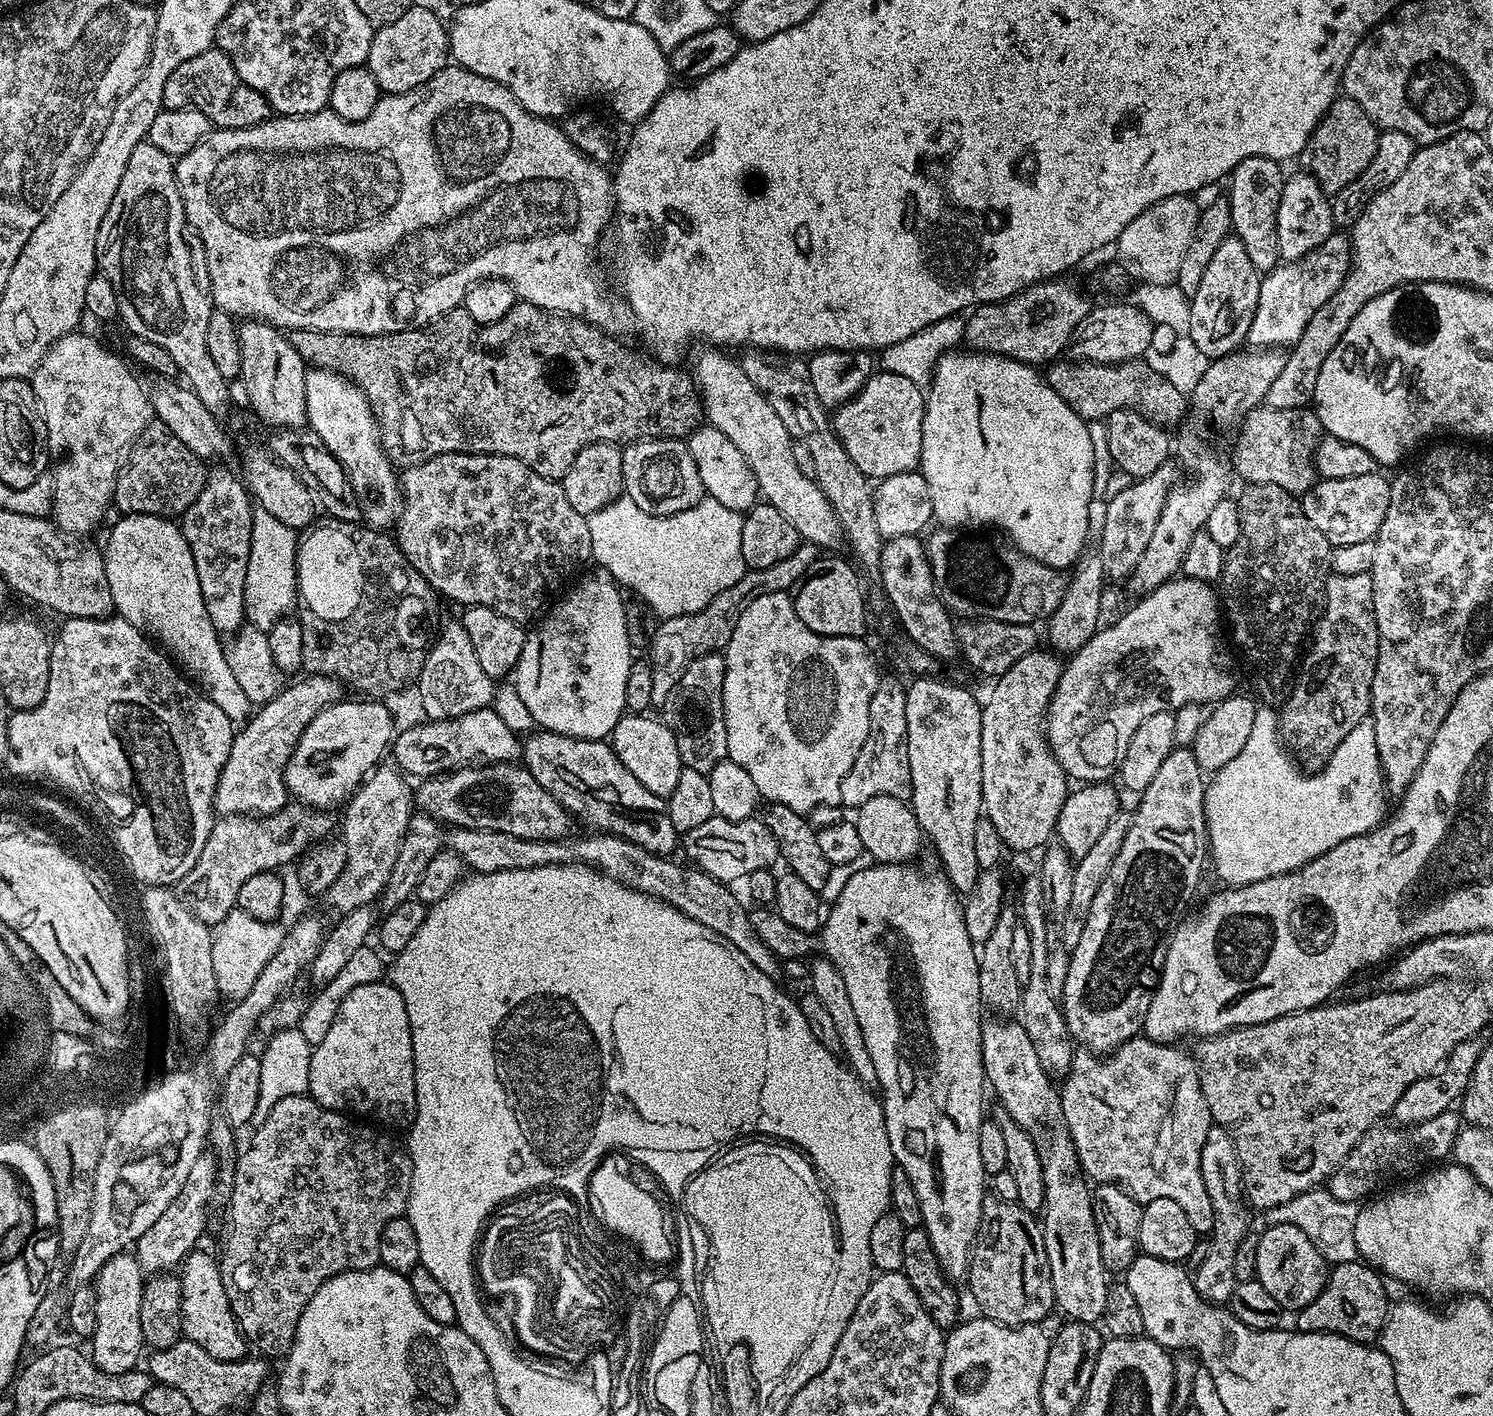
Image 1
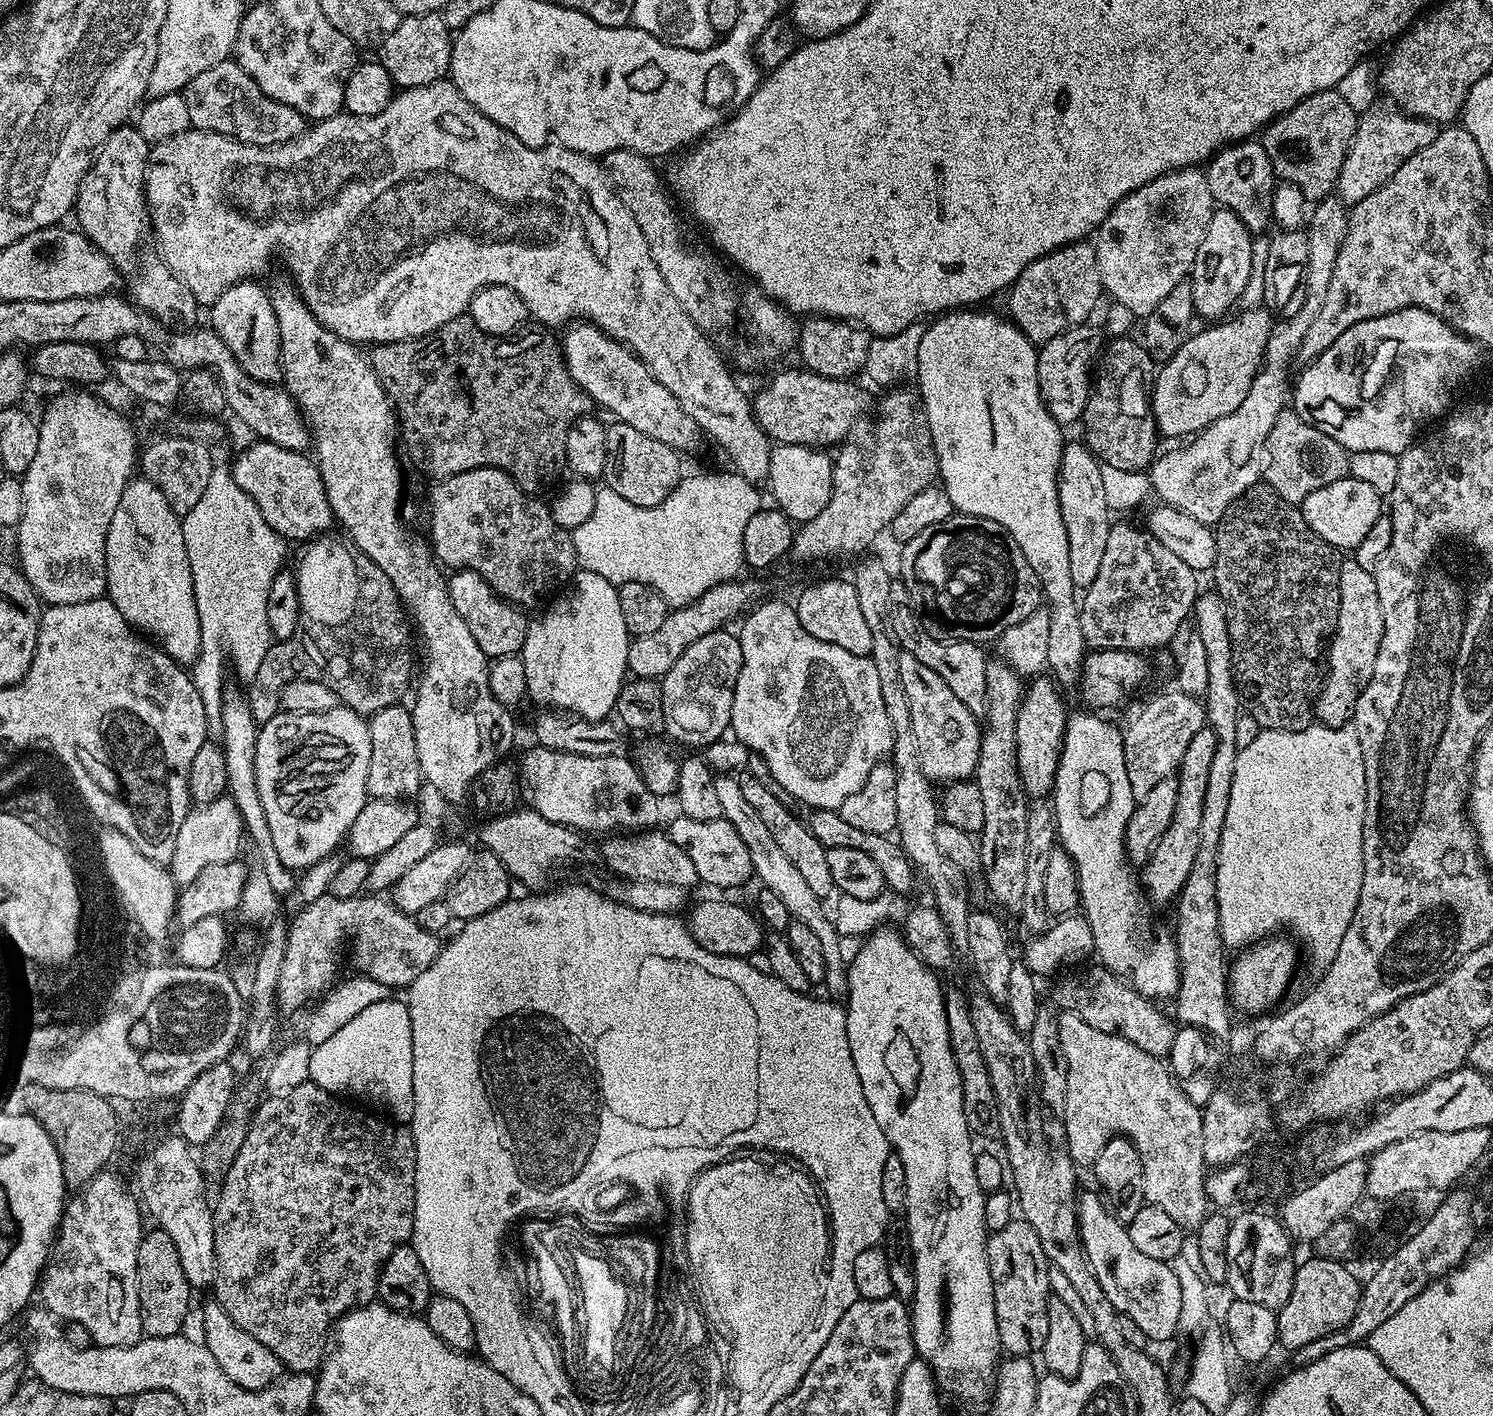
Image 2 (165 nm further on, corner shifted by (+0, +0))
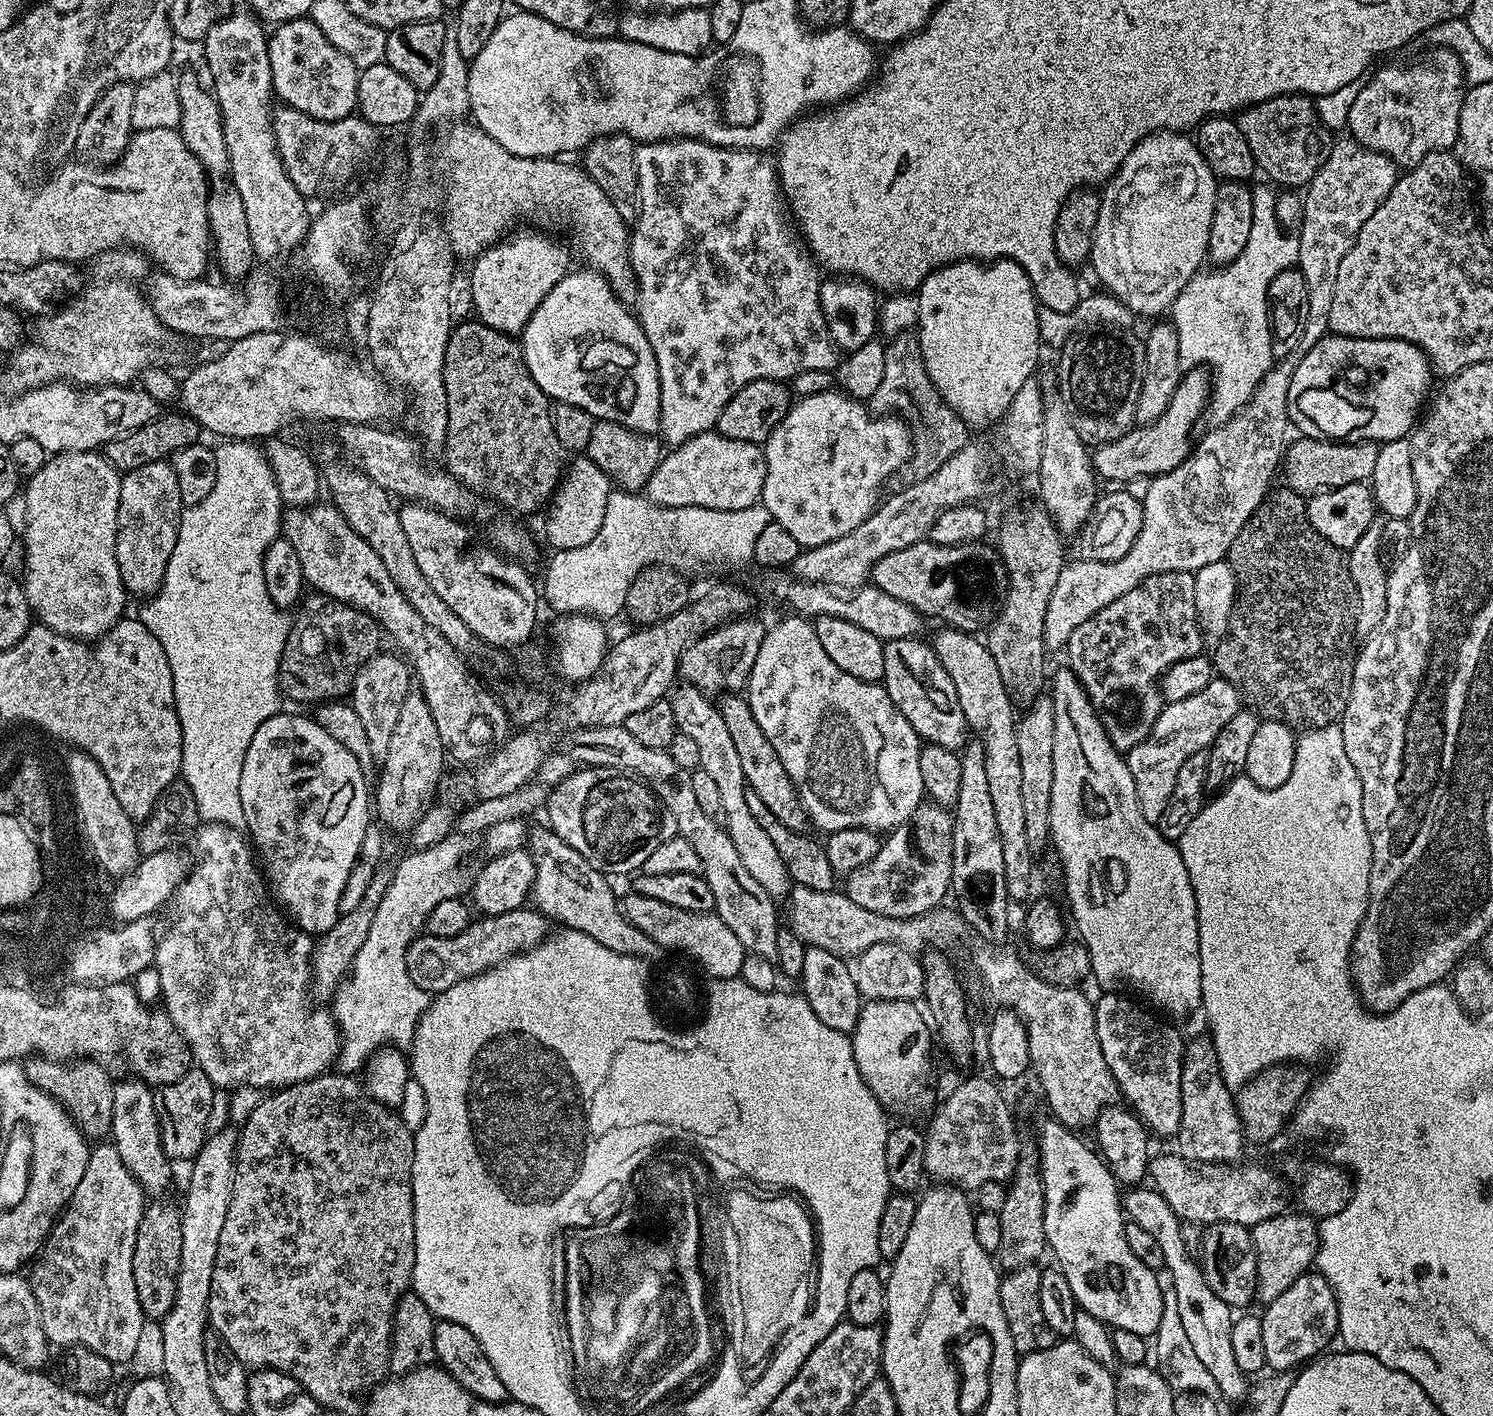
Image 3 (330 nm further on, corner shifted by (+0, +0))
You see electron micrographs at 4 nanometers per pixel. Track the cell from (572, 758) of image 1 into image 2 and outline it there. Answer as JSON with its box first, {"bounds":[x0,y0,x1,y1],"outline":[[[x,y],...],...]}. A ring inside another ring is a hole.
{"bounds":[600,830,701,890],"outline":[[[644,830],[639,834],[612,834],[600,844],[600,856],[604,864],[613,872],[613,877],[622,880],[645,880],[646,882],[670,882],[670,886],[682,886],[686,890],[701,883],[694,862],[674,842],[664,830]]]}

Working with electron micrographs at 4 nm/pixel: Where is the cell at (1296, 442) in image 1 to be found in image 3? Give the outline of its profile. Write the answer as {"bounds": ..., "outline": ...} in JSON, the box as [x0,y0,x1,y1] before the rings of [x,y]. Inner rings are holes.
{"bounds":[1282,438,1380,498],"outline":[[[1296,438],[1287,445],[1282,457],[1282,474],[1287,487],[1299,496],[1311,498],[1326,490],[1338,490],[1338,486],[1363,484],[1371,481],[1378,459],[1380,444],[1370,440],[1341,442],[1328,438]]]}

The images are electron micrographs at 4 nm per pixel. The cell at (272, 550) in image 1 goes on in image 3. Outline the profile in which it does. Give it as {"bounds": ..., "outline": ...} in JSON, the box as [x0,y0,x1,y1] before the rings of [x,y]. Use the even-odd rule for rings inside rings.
{"bounds":[138,440,290,828],"outline":[[[224,440],[221,448],[215,449],[216,465],[218,466],[218,478],[214,478],[214,490],[202,498],[202,502],[189,504],[181,511],[180,529],[178,530],[178,542],[174,542],[174,554],[170,554],[170,562],[166,566],[164,584],[156,595],[147,601],[148,604],[138,618],[162,642],[162,650],[166,650],[166,662],[170,662],[170,674],[174,678],[174,702],[178,722],[182,726],[182,762],[180,763],[180,776],[193,791],[197,802],[197,810],[201,821],[210,824],[225,824],[231,828],[244,828],[244,811],[242,810],[242,794],[238,794],[238,786],[242,782],[242,762],[246,759],[246,750],[250,750],[250,738],[258,731],[258,726],[266,722],[266,718],[277,715],[281,711],[280,700],[282,693],[278,674],[284,647],[288,641],[288,629],[290,627],[290,616],[285,609],[278,607],[266,594],[266,578],[262,578],[262,562],[270,542],[274,542],[282,532],[282,501],[278,482],[275,474],[264,456],[263,447],[247,440]]]}

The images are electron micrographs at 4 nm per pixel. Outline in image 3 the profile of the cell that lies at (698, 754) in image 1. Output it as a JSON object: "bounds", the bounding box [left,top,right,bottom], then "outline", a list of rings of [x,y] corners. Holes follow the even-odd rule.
{"bounds":[678,619,766,694],"outline":[[[752,619],[729,620],[727,624],[722,624],[695,640],[680,655],[678,672],[683,683],[693,684],[698,691],[705,694],[739,693],[747,685],[750,670],[754,670],[754,658],[758,658],[758,646],[762,646],[766,631],[765,625],[762,626]]]}

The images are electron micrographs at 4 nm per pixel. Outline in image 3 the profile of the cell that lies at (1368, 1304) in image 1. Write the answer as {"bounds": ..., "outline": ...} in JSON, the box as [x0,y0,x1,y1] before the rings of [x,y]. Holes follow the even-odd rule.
{"bounds":[1262,1270,1338,1372],"outline":[[[1309,1270],[1263,1309],[1262,1342],[1266,1349],[1266,1365],[1272,1372],[1286,1372],[1319,1357],[1331,1340],[1338,1336],[1338,1306],[1330,1282],[1315,1270]]]}

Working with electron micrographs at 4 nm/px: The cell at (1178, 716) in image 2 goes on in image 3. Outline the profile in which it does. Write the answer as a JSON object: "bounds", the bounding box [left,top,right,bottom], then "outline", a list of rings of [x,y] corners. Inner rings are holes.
{"bounds":[1126,678,1241,822],"outline":[[[1213,678],[1204,689],[1188,698],[1165,703],[1148,737],[1126,754],[1128,769],[1134,778],[1134,790],[1138,794],[1138,806],[1148,820],[1159,822],[1162,818],[1166,802],[1170,802],[1170,794],[1174,794],[1174,782],[1178,782],[1182,762],[1186,762],[1190,754],[1211,749],[1222,726],[1241,710],[1240,691],[1223,678]]]}

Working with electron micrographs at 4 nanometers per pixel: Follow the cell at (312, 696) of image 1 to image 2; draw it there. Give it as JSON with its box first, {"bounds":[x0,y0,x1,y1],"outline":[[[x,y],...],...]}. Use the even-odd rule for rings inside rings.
{"bounds":[170,794,245,886],"outline":[[[223,794],[208,804],[193,807],[182,822],[182,830],[178,830],[178,842],[170,865],[173,879],[177,885],[183,886],[194,882],[194,878],[198,878],[206,866],[237,859],[241,855],[240,843],[245,840],[244,820],[230,795]]]}

